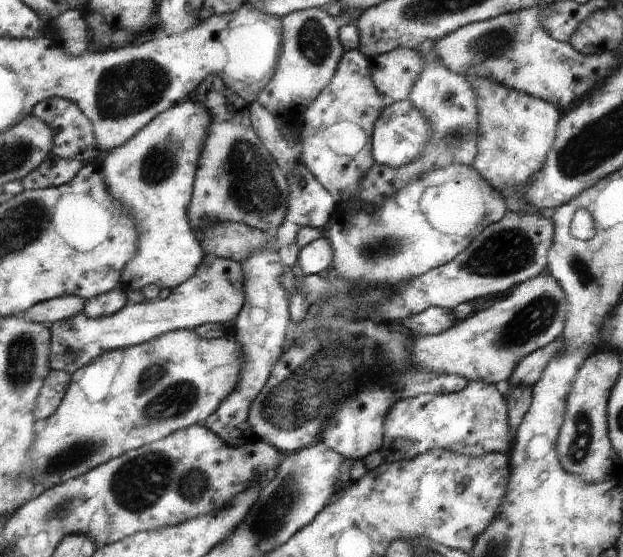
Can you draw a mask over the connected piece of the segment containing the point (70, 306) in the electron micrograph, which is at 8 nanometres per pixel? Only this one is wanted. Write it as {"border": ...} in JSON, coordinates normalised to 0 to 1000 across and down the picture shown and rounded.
{"border":[[[95,531],[83,539],[55,546],[45,558],[35,560],[34,569],[48,578],[75,582],[117,573],[128,566],[136,553],[138,540],[127,531]]]}

